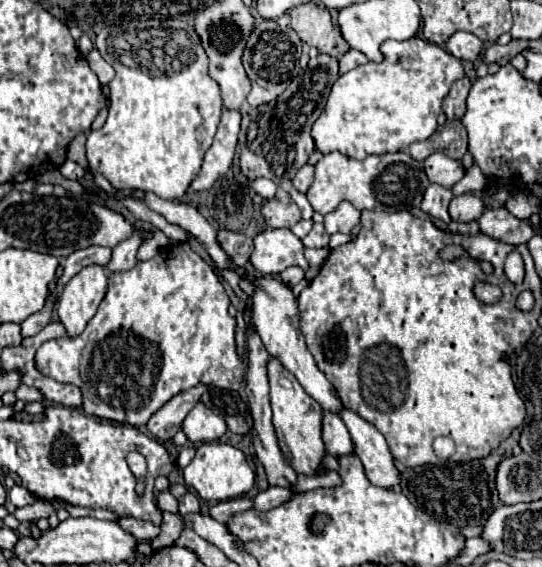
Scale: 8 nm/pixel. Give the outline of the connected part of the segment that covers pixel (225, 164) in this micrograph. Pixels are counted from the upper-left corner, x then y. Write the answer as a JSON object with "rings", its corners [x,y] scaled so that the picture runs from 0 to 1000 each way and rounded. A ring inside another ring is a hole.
{"rings":[[[411,194],[397,247],[389,261],[378,268],[375,293],[367,307],[360,310],[360,321],[352,321],[352,335],[386,335],[404,310],[419,303],[426,293],[434,261],[437,261],[437,240],[445,222],[445,198],[441,194]]]}

